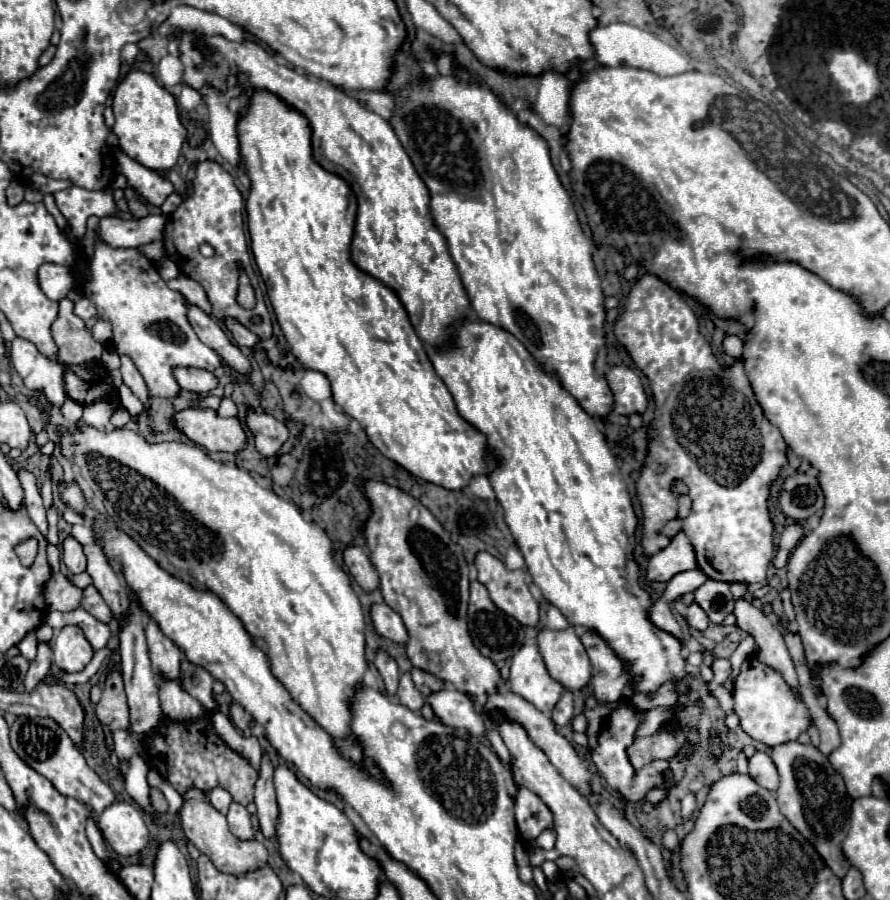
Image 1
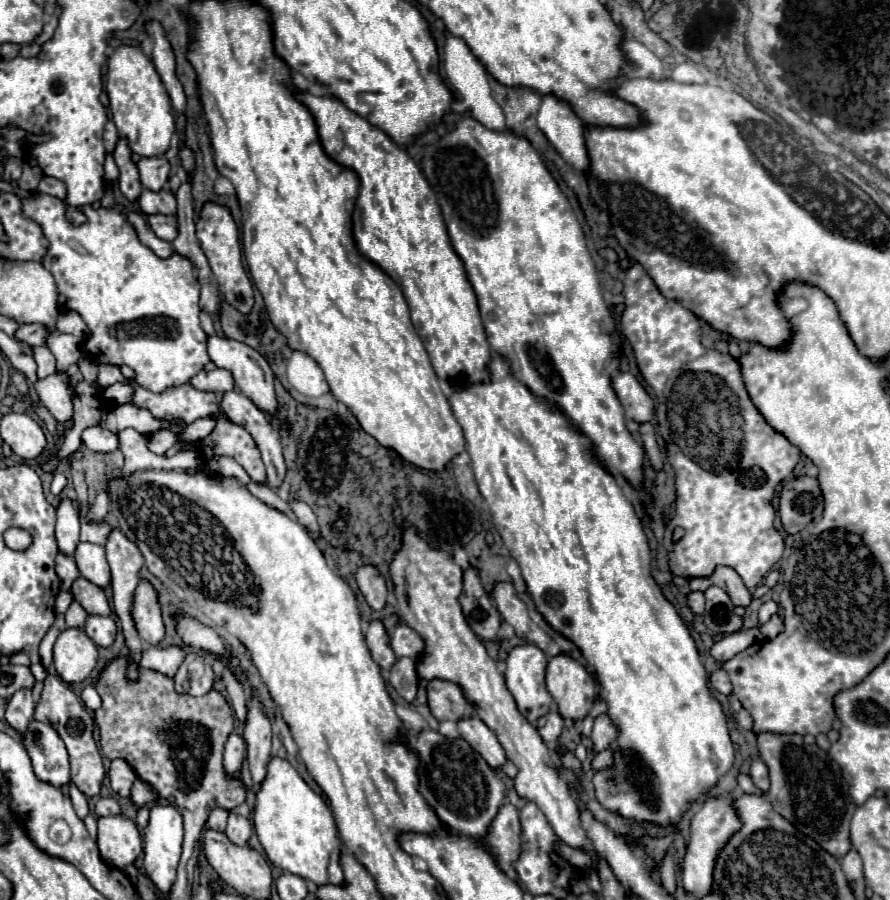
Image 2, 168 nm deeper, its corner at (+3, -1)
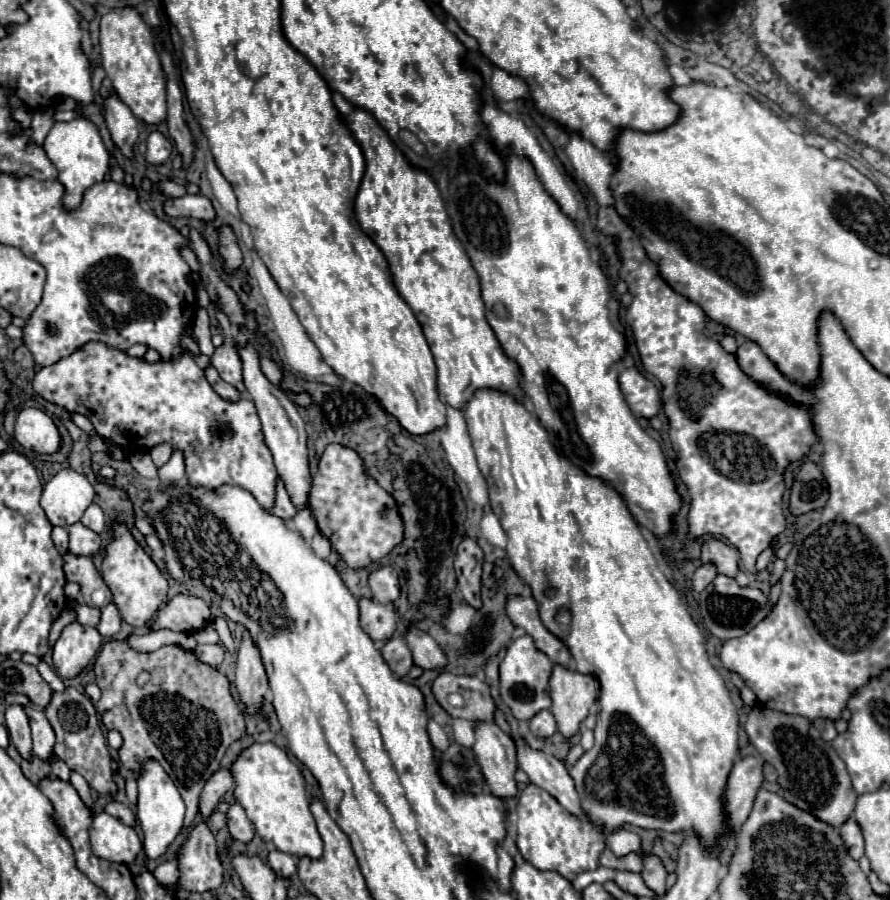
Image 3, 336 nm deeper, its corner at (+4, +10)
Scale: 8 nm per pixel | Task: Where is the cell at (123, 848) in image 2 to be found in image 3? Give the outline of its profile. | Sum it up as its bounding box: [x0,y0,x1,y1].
[91,813,141,865]

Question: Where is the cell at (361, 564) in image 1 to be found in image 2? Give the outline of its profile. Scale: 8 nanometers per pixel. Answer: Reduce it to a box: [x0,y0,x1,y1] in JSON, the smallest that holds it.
[356,566,388,610]

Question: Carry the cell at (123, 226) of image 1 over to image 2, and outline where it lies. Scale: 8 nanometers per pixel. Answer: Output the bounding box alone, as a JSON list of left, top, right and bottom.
[146,214,178,242]

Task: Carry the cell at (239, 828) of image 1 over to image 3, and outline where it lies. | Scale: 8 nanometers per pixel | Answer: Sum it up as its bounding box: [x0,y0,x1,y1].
[227,803,255,843]

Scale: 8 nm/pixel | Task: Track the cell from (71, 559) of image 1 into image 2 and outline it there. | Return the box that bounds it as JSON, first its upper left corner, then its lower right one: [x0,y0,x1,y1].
[56,500,80,556]

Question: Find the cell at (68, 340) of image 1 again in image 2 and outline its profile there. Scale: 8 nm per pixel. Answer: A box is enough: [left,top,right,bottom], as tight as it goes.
[16,324,48,346]

